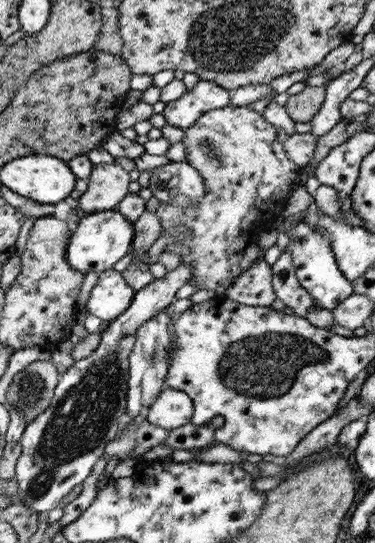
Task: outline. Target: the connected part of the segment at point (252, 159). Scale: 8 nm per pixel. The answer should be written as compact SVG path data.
M228 105L205 112L185 132L181 140L187 148L185 162L201 173L207 193L197 206L191 208L161 204L157 209L161 219L159 237L163 230L167 236L174 235L176 224L187 225L190 234L178 237L178 242L185 245L185 250L177 252L177 242L173 242L165 246L163 251L175 252L181 256L181 263L191 263L193 276L187 283L193 284L197 290L209 289L223 295L235 279L265 253L259 242L243 242L249 240L249 224L263 222L269 218L269 214L273 214L265 210L267 202L287 202L288 195L302 185L304 169L287 158L283 143L277 141L276 128L248 107Z

